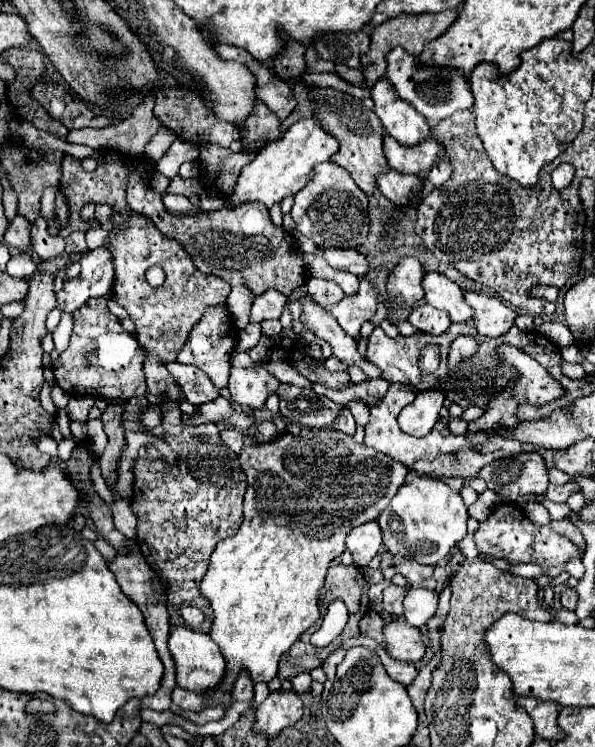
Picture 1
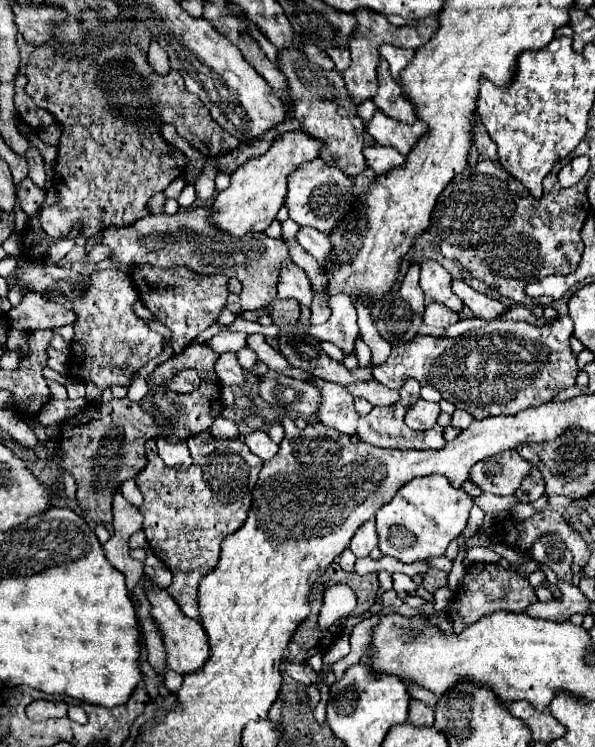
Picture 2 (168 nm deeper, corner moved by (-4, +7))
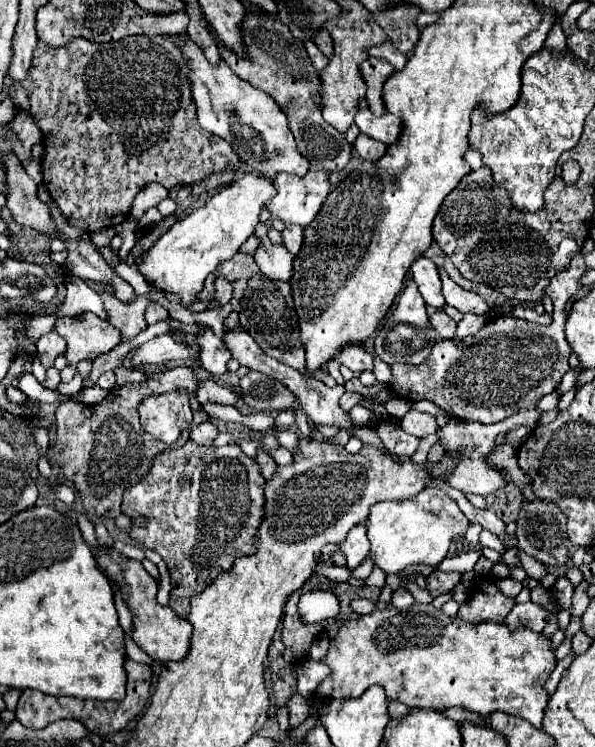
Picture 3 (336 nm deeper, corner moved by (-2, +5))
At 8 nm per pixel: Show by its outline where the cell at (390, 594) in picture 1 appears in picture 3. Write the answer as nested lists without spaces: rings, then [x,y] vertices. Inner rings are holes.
[[[356,598],[350,602],[350,608],[356,614],[370,614],[376,610],[376,604],[372,600],[366,600],[366,598]]]

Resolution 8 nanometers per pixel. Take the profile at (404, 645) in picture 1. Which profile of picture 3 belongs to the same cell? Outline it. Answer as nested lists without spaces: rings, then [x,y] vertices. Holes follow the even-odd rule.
[[[412,604],[410,608],[406,610],[398,610],[398,608],[390,608],[390,610],[374,610],[366,616],[360,616],[356,620],[348,620],[344,622],[340,628],[338,628],[338,634],[330,640],[330,648],[326,652],[326,656],[322,658],[322,662],[330,668],[330,680],[326,676],[326,680],[318,686],[316,690],[316,696],[320,698],[358,698],[360,694],[364,694],[372,684],[378,684],[386,690],[386,696],[388,700],[400,700],[402,704],[406,704],[408,708],[452,708],[452,706],[458,706],[462,710],[468,710],[468,712],[476,712],[476,714],[482,714],[482,716],[490,716],[492,712],[505,712],[513,716],[520,716],[520,718],[526,718],[530,724],[540,728],[542,726],[542,718],[544,718],[544,708],[548,704],[548,694],[544,690],[544,684],[550,676],[550,672],[554,670],[556,666],[556,660],[554,660],[554,650],[550,650],[550,640],[544,638],[542,634],[538,632],[532,632],[532,630],[516,630],[516,632],[510,632],[504,624],[494,624],[494,622],[484,622],[484,624],[470,624],[466,620],[462,620],[460,616],[446,616],[440,608],[434,608],[432,604]]]

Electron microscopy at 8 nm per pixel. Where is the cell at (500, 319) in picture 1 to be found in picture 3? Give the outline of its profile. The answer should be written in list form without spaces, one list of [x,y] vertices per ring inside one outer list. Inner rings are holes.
[[[438,270],[440,272],[440,280],[442,280],[442,294],[448,306],[454,306],[460,312],[472,312],[472,314],[486,314],[490,310],[490,306],[474,292],[468,292],[464,288],[460,288],[454,280],[450,280],[450,276],[446,274],[446,270]]]

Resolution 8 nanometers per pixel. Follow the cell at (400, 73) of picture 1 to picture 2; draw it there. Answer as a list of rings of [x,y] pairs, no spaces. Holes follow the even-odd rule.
[[[382,44],[382,46],[380,46],[380,56],[390,64],[392,78],[398,80],[398,78],[400,78],[400,72],[404,70],[404,66],[412,60],[412,50],[396,48],[396,46],[392,46],[392,44]]]

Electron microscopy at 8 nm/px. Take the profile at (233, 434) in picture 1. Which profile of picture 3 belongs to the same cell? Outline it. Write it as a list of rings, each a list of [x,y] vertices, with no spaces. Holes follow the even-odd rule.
[[[202,422],[202,424],[190,428],[190,440],[200,446],[210,446],[216,436],[218,436],[218,430],[210,422]]]

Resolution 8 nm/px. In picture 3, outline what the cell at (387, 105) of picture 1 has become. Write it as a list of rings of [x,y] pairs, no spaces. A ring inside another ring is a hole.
[[[366,58],[360,64],[360,74],[366,82],[366,100],[372,114],[386,114],[386,108],[382,104],[382,84],[392,72],[394,72],[394,66],[390,66],[390,62],[386,60]]]

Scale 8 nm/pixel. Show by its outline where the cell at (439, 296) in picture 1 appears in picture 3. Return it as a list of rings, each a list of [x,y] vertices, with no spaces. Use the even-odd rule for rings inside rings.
[[[420,256],[414,264],[412,264],[412,280],[418,284],[418,290],[422,294],[422,298],[426,300],[428,306],[434,308],[444,308],[446,302],[442,298],[442,288],[440,288],[440,276],[436,270],[436,264],[424,256]]]

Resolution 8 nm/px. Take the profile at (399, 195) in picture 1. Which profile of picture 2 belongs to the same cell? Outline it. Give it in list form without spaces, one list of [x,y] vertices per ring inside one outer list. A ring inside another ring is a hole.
[[[380,144],[364,148],[364,156],[368,166],[376,172],[376,176],[388,174],[388,170],[394,170],[394,168],[402,168],[406,162],[406,158],[400,156],[394,148],[380,146]]]

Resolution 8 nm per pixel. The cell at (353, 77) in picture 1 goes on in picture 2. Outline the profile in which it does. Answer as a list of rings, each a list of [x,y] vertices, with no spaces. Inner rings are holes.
[[[332,48],[332,52],[328,52],[328,56],[334,60],[336,70],[338,70],[340,74],[342,74],[346,68],[350,68],[350,52],[348,52],[348,50],[344,50],[344,48],[334,50],[334,48]]]

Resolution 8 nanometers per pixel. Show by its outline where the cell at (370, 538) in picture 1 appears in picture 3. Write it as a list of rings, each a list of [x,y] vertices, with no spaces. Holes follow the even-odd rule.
[[[364,524],[354,526],[354,528],[348,532],[346,540],[344,540],[338,548],[340,548],[340,552],[346,556],[348,568],[354,570],[354,568],[364,560],[364,556],[370,552],[370,540],[368,540],[368,536],[366,536]]]

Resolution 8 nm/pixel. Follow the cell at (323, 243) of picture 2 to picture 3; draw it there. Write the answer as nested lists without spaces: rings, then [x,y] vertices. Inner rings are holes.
[[[286,224],[286,228],[282,230],[282,244],[286,246],[286,250],[290,254],[298,254],[298,250],[302,246],[302,226]]]

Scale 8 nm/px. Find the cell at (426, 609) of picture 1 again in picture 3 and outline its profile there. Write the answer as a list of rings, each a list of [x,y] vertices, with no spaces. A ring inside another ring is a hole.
[[[398,588],[398,590],[392,592],[392,604],[396,608],[408,608],[408,606],[414,604],[414,598],[406,588]]]

